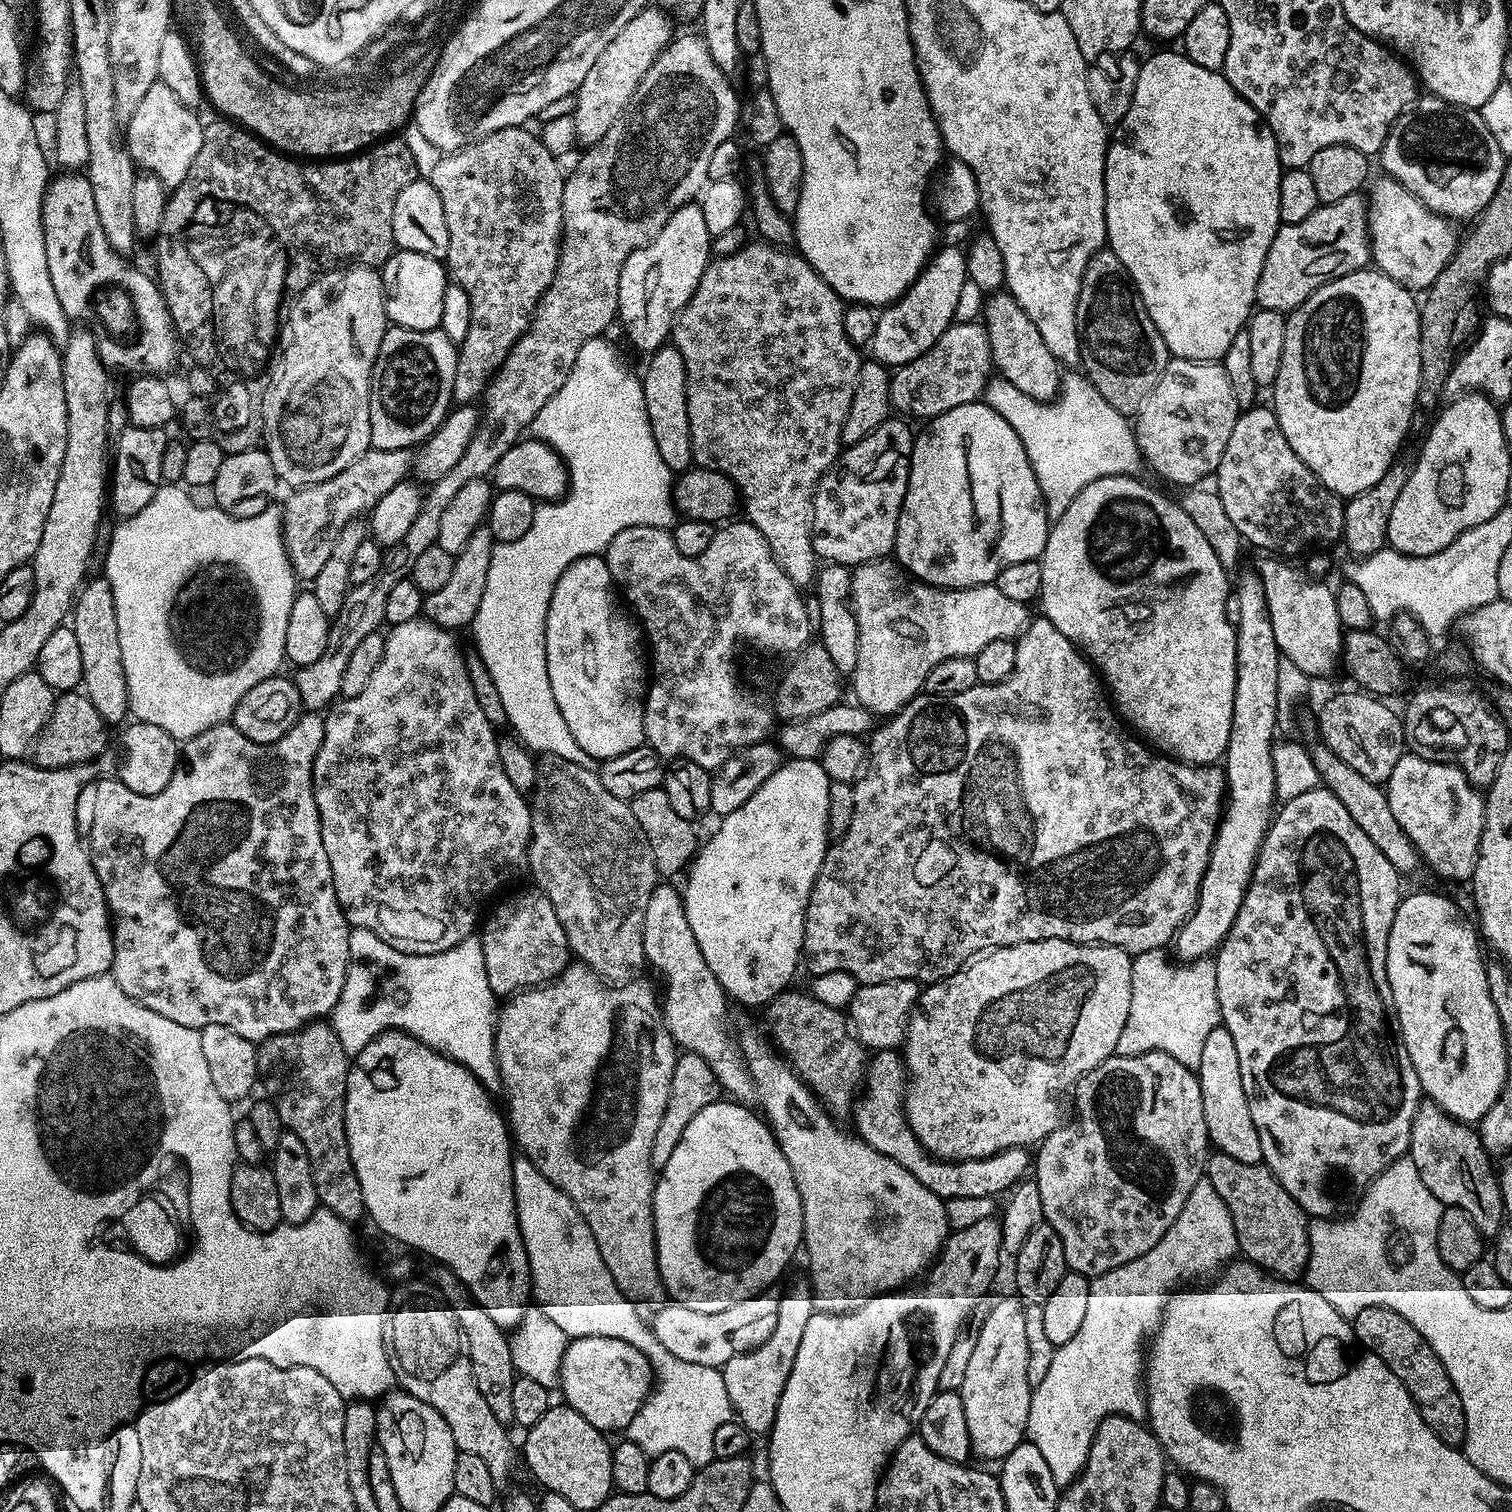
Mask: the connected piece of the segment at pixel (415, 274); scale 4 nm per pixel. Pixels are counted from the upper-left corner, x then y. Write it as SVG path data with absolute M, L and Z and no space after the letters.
M403 250L393 251L382 265L382 279L384 312L395 327L409 328L415 332L439 329L446 287L446 268L437 257Z

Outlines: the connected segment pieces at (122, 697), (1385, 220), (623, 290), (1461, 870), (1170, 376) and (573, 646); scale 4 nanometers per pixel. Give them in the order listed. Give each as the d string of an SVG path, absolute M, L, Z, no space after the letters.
M89 579L79 589L70 613L70 627L74 638L78 638L78 651L82 653L84 678L82 691L94 702L94 710L102 714L109 726L123 725L124 716L129 715L126 670L122 666L122 646L118 646L118 618L114 610L114 594L107 579Z
M1384 178L1381 184L1373 183L1372 200L1370 196L1369 231L1370 231L1370 256L1375 267L1384 275L1389 276L1395 284L1409 290L1427 290L1436 283L1440 272L1448 265L1452 253L1457 247L1458 240L1452 237L1452 228L1443 215L1428 211L1412 193L1406 191L1402 185L1391 178Z
M696 202L677 208L651 244L645 244L628 255L620 271L620 289L616 299L619 323L624 323L628 340L634 347L651 354L667 341L664 339L668 331L670 336L678 313L695 297L696 287L700 285L709 263L710 233Z
M1405 754L1386 782L1390 814L1406 830L1406 838L1418 850L1421 861L1444 880L1471 881L1478 862L1484 829L1485 797L1453 764L1430 762L1421 756Z
M1169 359L1134 420L1141 457L1168 480L1211 477L1222 458L1222 450L1226 450L1230 430L1234 430L1238 415L1236 400L1238 393L1232 389L1223 363Z
M565 578L554 586L554 594L550 598L550 610L546 614L546 670L550 674L550 690L554 690L554 702L558 702L558 710L562 710L562 718L566 726L570 726L570 734L574 734L574 742L582 746L585 757L602 762L609 762L618 754L626 754L626 750L634 750L644 739L644 698L650 683L650 668L646 663L646 637L642 625L635 615L622 603L621 593L611 579L604 580L571 580Z

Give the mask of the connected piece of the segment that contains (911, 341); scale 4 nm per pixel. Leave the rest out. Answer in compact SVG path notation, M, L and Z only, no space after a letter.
M944 248L938 252L927 261L908 291L879 313L870 349L876 355L873 357L885 366L891 365L892 356L915 358L929 351L936 339L953 323L955 316L952 315L960 304L960 295L966 285L966 256L956 248Z

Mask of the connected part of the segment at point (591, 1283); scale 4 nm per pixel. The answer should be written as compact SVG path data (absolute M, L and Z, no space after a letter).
M519 1155L512 1161L512 1181L514 1182L514 1198L516 1199L516 1220L520 1223L520 1233L526 1246L526 1254L532 1271L532 1296L535 1303L543 1308L546 1318L560 1327L569 1338L577 1336L609 1336L622 1342L630 1342L646 1358L652 1367L654 1387L638 1414L628 1423L626 1439L642 1446L642 1450L650 1458L667 1452L681 1452L690 1458L693 1466L703 1466L716 1459L714 1454L714 1430L722 1426L722 1422L733 1419L734 1413L730 1394L726 1392L724 1373L719 1368L695 1365L676 1358L658 1342L652 1332L652 1325L647 1319L640 1317L640 1312L633 1301L627 1300L618 1290L610 1270L606 1270L606 1262L602 1262L602 1254L598 1254L598 1242L594 1242L594 1234L590 1234L590 1226L578 1214L574 1202L546 1178L536 1166Z

